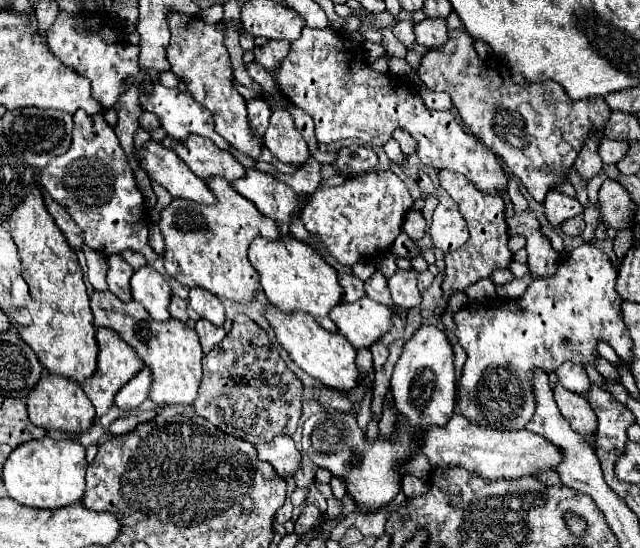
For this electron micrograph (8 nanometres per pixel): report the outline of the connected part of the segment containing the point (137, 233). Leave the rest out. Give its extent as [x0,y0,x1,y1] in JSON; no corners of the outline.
[41,110,159,264]

